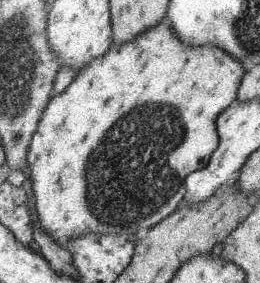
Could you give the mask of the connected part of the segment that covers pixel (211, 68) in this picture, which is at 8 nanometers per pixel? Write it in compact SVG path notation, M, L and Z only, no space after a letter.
M166 20L159 21L151 29L139 33L135 39L121 43L120 46L111 43L107 53L103 53L97 59L91 59L83 69L79 69L61 93L50 96L39 117L35 133L32 133L28 143L26 161L29 167L29 181L27 183L31 185L31 206L37 213L41 231L49 235L55 243L65 247L66 242L75 239L79 233L93 231L99 235L111 235L111 233L136 232L138 229L149 229L168 216L185 197L186 191L183 185L185 177L199 169L215 149L217 145L215 120L219 113L237 99L237 88L243 74L243 67L231 55L223 53L215 45L201 45L195 48L183 45L173 35Z

